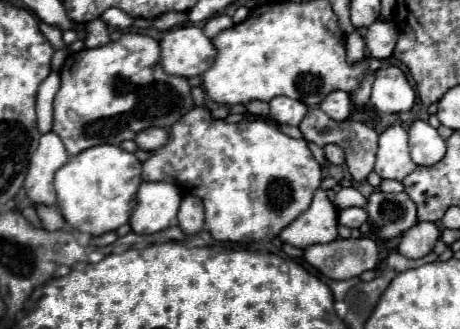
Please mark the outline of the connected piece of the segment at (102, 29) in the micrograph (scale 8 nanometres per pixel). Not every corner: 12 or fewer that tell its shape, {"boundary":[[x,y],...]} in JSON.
{"boundary":[[102,19],[86,23],[86,47],[106,45],[108,27]]}

